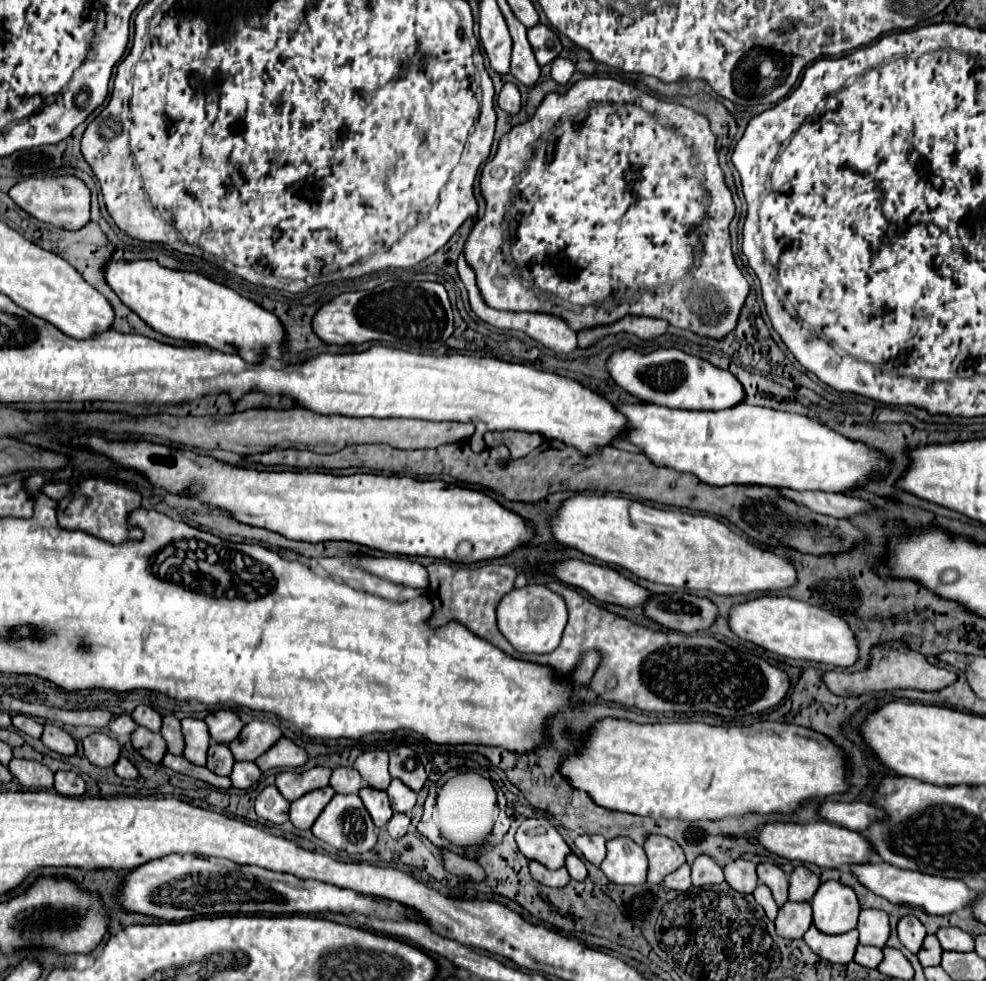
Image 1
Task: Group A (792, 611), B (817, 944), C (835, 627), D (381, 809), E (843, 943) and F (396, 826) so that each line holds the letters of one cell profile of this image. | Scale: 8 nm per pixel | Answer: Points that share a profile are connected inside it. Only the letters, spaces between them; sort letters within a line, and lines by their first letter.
A C
B E
D
F

